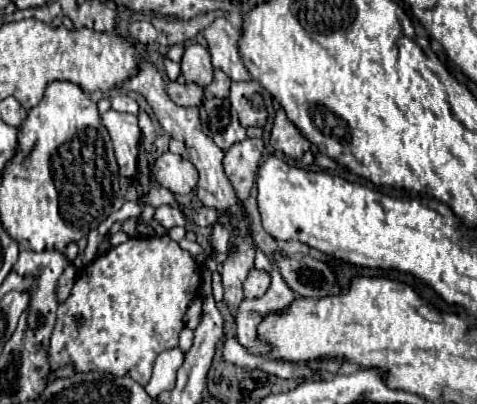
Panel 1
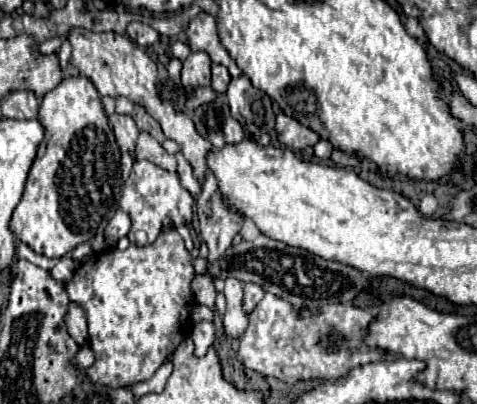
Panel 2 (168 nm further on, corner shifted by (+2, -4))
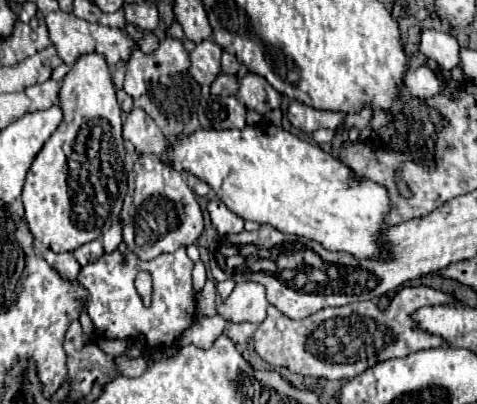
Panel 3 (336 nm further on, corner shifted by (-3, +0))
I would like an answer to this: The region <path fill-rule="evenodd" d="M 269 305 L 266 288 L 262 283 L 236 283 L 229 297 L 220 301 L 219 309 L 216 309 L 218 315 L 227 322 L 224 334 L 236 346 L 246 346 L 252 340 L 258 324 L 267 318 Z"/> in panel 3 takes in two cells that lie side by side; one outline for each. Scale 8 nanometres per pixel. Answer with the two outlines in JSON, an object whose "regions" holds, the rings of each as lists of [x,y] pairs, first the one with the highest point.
{"regions":[[[[241,282],[236,283],[227,299],[220,301],[216,311],[227,323],[261,324],[267,318],[269,305],[266,288],[262,283]]],[[[228,322],[225,326],[224,334],[227,335],[227,338],[231,339],[233,343],[236,343],[236,346],[241,348],[246,346],[249,340],[252,340],[257,326],[258,324],[248,322],[241,324]]]]}

